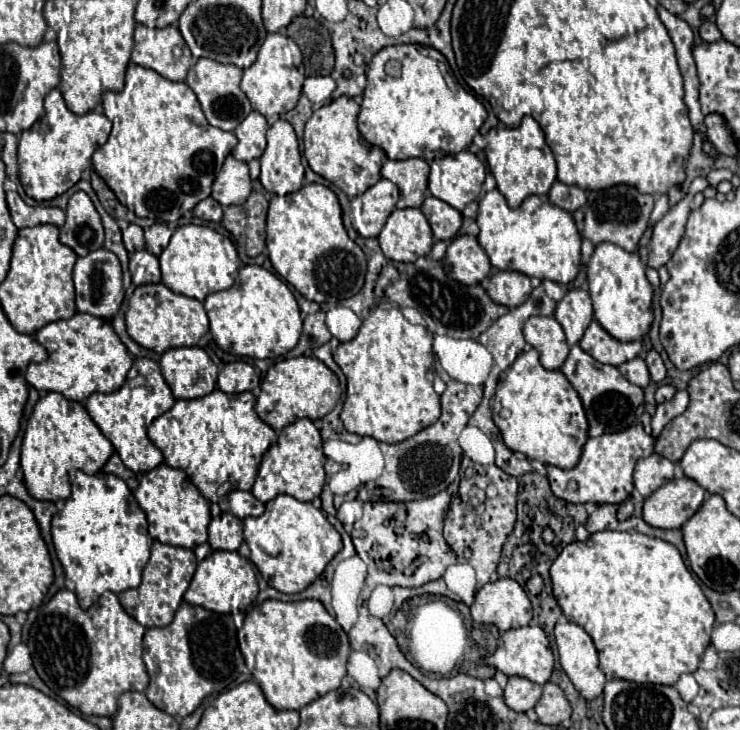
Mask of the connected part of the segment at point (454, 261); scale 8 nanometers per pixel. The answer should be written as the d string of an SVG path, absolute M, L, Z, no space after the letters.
M473 235L455 237L447 247L443 263L451 269L449 275L463 285L481 283L491 273L489 257Z

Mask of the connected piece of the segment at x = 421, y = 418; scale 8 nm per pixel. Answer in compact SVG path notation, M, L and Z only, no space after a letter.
M373 307L363 319L363 325L355 339L341 343L333 359L347 377L347 397L341 411L341 421L349 433L369 435L383 443L399 443L421 429L433 425L441 415L439 395L433 391L433 335L423 325L409 323L399 307Z

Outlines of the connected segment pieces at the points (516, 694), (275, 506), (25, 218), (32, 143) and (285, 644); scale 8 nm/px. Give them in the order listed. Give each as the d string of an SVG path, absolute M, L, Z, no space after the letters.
M509 677L505 687L505 703L513 711L529 711L535 707L541 695L541 685L531 683L525 677Z
M277 495L265 505L263 515L247 517L243 525L251 561L257 565L261 577L281 593L307 589L343 547L341 535L325 519L321 509L313 507L313 503L297 501L291 495Z
M7 191L7 205L13 217L13 223L23 229L23 227L35 227L41 223L51 223L61 227L65 223L65 211L59 207L31 207L27 205L17 191Z
M53 89L45 97L45 115L19 139L19 179L25 193L35 201L49 201L69 191L81 173L91 165L95 147L103 145L111 133L111 121L103 113L75 115L67 109L61 91Z
M267 599L253 607L237 632L240 651L265 699L275 709L301 709L317 697L339 689L347 675L349 641L339 623L325 611L321 601L305 599L283 603Z

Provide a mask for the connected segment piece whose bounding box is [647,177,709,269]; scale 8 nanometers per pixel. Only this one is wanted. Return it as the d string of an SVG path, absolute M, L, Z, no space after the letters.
M695 178L685 197L675 207L671 207L669 213L661 221L655 223L651 245L649 245L649 261L647 261L649 267L659 269L661 265L665 265L671 259L671 255L675 253L675 249L685 233L685 223L691 213L694 196L698 192L703 192L708 186L708 181L705 178Z

